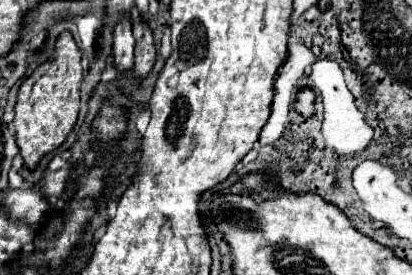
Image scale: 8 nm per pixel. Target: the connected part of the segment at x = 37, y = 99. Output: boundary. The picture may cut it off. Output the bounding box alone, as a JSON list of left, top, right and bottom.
[16,31,82,169]

